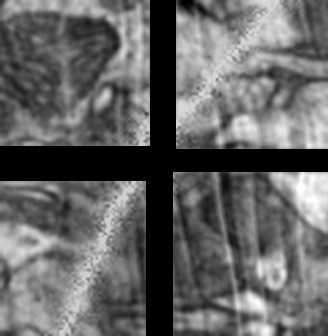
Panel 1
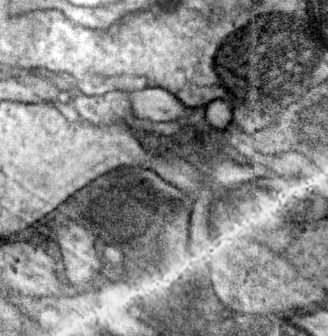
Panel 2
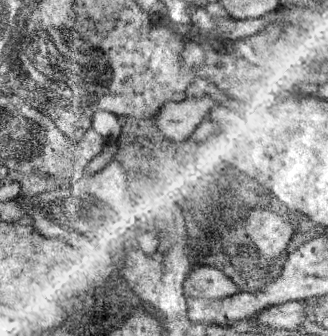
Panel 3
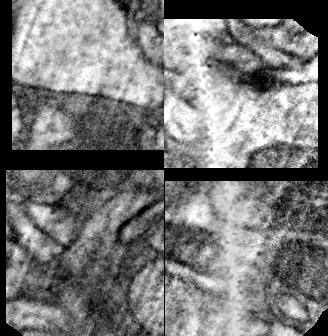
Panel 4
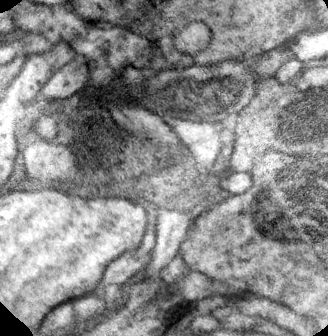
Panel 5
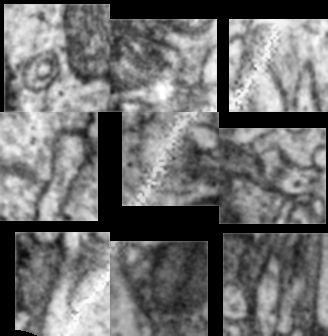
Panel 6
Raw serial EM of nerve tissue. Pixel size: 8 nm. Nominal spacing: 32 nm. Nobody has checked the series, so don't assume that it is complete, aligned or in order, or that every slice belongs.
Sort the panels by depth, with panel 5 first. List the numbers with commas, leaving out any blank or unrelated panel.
5, 3, 4, 2, 1, 6

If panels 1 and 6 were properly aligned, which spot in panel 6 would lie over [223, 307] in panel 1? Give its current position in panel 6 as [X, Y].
[278, 263]

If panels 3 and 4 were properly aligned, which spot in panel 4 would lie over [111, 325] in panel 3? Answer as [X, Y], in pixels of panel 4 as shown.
[99, 319]

